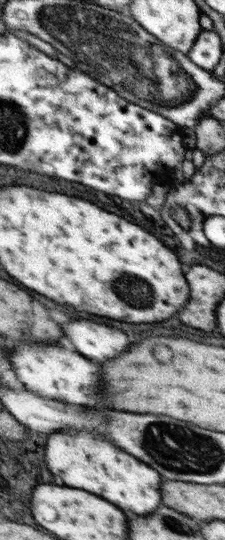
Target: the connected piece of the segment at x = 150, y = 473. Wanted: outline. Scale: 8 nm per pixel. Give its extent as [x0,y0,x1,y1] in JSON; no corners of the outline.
[44,433,162,515]

